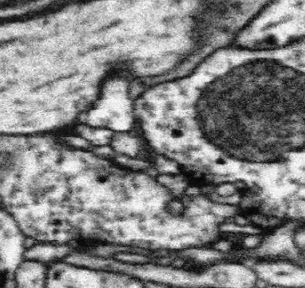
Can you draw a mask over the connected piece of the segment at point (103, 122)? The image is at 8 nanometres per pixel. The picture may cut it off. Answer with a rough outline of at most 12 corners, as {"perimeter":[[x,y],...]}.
{"perimeter":[[125,80],[107,82],[79,124],[137,132]]}

